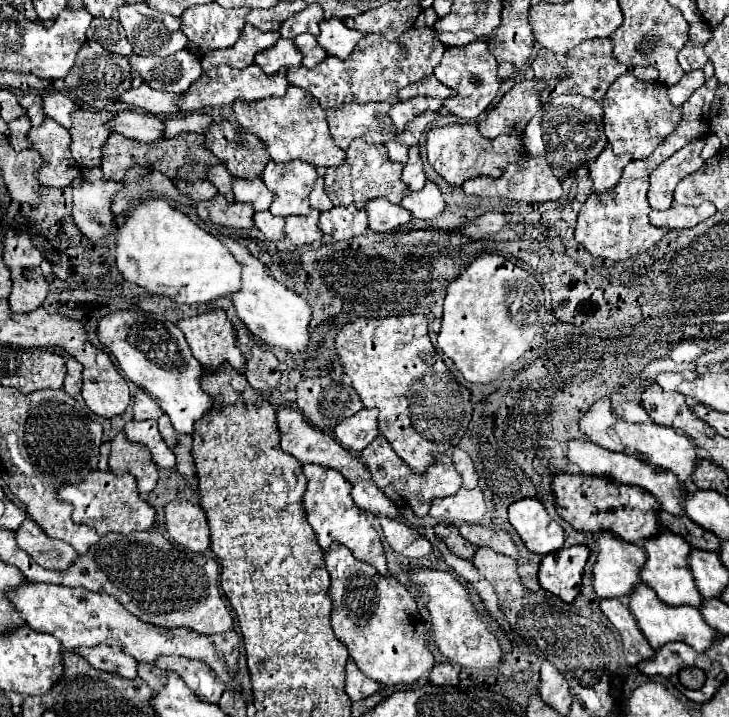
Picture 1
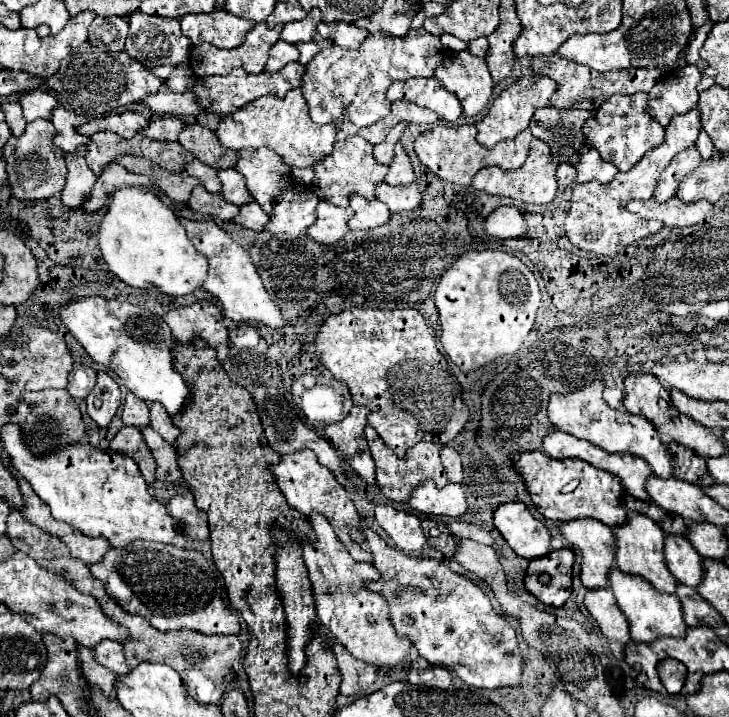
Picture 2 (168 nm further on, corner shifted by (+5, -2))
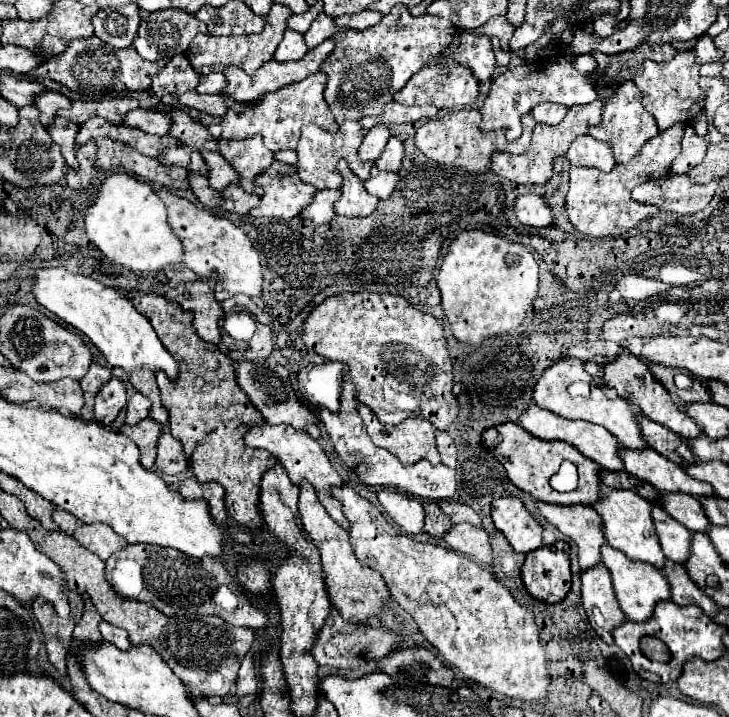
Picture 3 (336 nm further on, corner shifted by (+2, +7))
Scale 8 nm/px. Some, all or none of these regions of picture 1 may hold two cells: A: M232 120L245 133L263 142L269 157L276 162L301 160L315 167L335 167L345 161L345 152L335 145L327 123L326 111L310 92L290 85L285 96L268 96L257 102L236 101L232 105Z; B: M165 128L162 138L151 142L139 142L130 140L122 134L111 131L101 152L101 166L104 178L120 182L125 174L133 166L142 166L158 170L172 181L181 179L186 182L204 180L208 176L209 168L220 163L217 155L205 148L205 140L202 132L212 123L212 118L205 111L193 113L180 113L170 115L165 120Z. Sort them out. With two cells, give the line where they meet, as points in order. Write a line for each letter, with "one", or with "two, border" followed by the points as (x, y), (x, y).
A: one
B: two, border (201, 133), (180, 132), (172, 137), (162, 137)

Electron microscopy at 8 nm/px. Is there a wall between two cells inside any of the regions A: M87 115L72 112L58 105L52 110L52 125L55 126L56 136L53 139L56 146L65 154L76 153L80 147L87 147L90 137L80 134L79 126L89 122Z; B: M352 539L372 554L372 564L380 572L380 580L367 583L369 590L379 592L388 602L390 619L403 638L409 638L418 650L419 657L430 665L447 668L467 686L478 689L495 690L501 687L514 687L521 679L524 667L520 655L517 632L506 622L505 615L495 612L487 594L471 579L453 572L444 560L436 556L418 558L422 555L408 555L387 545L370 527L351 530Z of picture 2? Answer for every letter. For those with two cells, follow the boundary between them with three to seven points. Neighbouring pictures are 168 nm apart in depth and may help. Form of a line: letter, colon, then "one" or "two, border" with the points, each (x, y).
A: one
B: one

